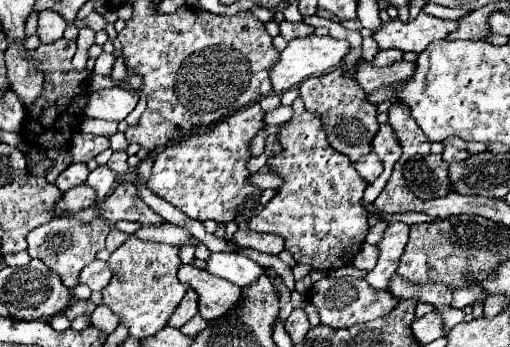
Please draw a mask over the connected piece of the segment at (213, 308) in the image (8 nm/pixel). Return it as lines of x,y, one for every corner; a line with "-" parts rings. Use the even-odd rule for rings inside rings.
182,265
178,279
192,285
192,289
200,295
200,315
208,321
226,317
244,299
244,293
238,289
238,285
222,281
222,277
214,277
194,265

